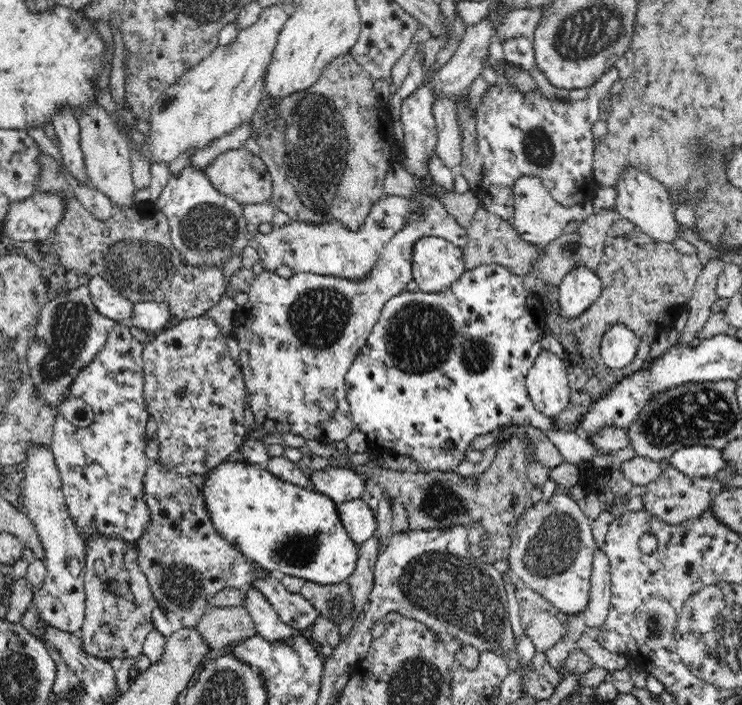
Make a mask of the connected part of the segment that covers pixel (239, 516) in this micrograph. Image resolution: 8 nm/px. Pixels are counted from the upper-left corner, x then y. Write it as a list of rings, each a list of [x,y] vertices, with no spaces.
[[[246,459],[220,460],[216,466],[208,468],[203,476],[200,493],[204,495],[205,509],[212,521],[212,527],[248,561],[258,563],[262,569],[278,576],[292,575],[321,585],[346,582],[354,572],[359,557],[359,545],[346,533],[336,511],[337,504],[329,496],[278,478],[265,467],[251,464]]]

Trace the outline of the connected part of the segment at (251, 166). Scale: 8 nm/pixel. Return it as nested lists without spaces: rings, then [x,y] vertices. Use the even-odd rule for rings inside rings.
[[[246,146],[230,149],[218,154],[205,169],[208,180],[216,187],[216,190],[232,197],[242,205],[262,204],[271,200],[272,179],[264,164],[264,161],[253,154]]]

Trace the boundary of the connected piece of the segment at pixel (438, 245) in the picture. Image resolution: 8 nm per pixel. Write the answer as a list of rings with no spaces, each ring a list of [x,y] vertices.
[[[421,236],[414,244],[412,252],[413,284],[417,290],[434,294],[448,289],[463,274],[465,261],[464,251],[456,244],[438,236]]]

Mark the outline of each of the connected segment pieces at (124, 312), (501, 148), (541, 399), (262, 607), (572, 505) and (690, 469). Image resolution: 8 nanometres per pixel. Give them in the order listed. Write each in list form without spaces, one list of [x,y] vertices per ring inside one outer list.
[[[100,276],[90,279],[87,288],[91,295],[92,304],[100,315],[118,324],[126,318],[131,318],[133,311],[132,301],[126,299],[118,290],[115,290]]]
[[[492,82],[490,88],[482,94],[482,102],[477,106],[476,121],[478,150],[483,160],[482,188],[476,192],[476,197],[482,200],[480,203],[484,209],[513,224],[515,209],[512,205],[512,186],[522,174],[541,178],[554,200],[564,207],[592,200],[592,194],[599,186],[591,174],[596,146],[592,128],[600,120],[598,112],[601,99],[594,94],[588,94],[586,100],[553,101],[542,95],[539,90],[531,95],[524,95],[506,82]]]
[[[543,349],[528,371],[526,386],[536,410],[550,419],[558,416],[570,396],[566,361]]]
[[[254,589],[244,590],[245,606],[255,622],[256,632],[267,641],[287,641],[298,635],[296,629],[287,625],[274,610],[274,607],[266,600],[266,597]]]
[[[555,494],[552,498],[528,508],[516,526],[507,558],[515,579],[528,585],[567,615],[582,614],[589,601],[593,556],[597,547],[592,537],[591,521],[584,515],[576,500],[570,494]]]
[[[707,446],[676,450],[666,462],[690,478],[713,477],[718,470],[726,466],[720,449]]]

